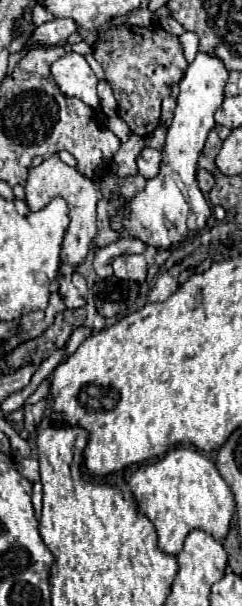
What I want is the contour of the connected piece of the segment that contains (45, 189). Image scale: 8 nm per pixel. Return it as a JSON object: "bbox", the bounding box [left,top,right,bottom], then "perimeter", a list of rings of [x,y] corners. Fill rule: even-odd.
{"bbox":[25,153,99,265],"perimeter":[[[53,153],[51,157],[47,157],[41,165],[31,167],[29,169],[29,177],[25,183],[25,199],[29,209],[41,209],[43,205],[47,205],[47,201],[55,195],[61,195],[67,205],[69,205],[69,229],[65,233],[63,239],[63,263],[71,263],[71,265],[79,265],[87,251],[89,251],[89,243],[93,241],[97,227],[95,227],[95,207],[99,201],[99,185],[95,185],[89,177],[81,175],[77,169],[67,167],[57,153]]]}

